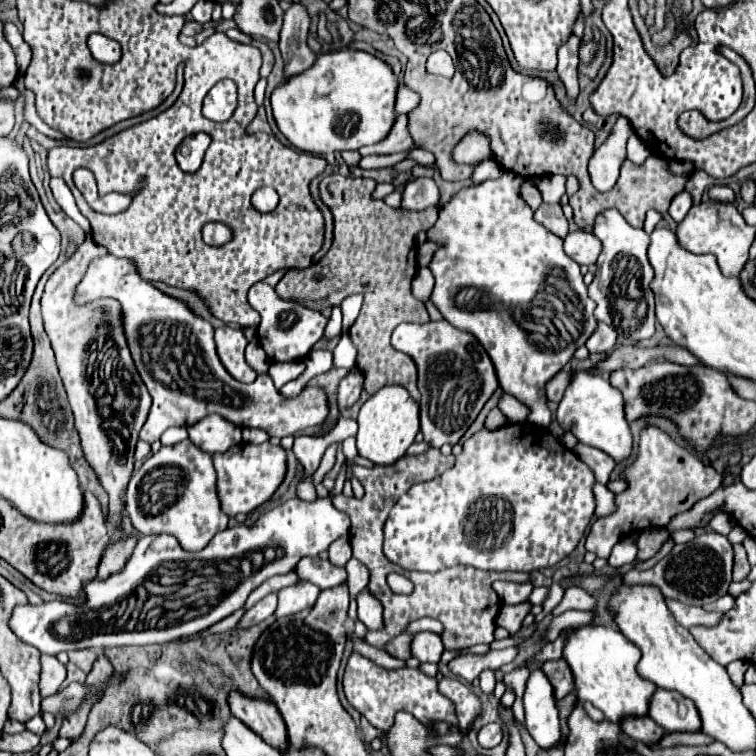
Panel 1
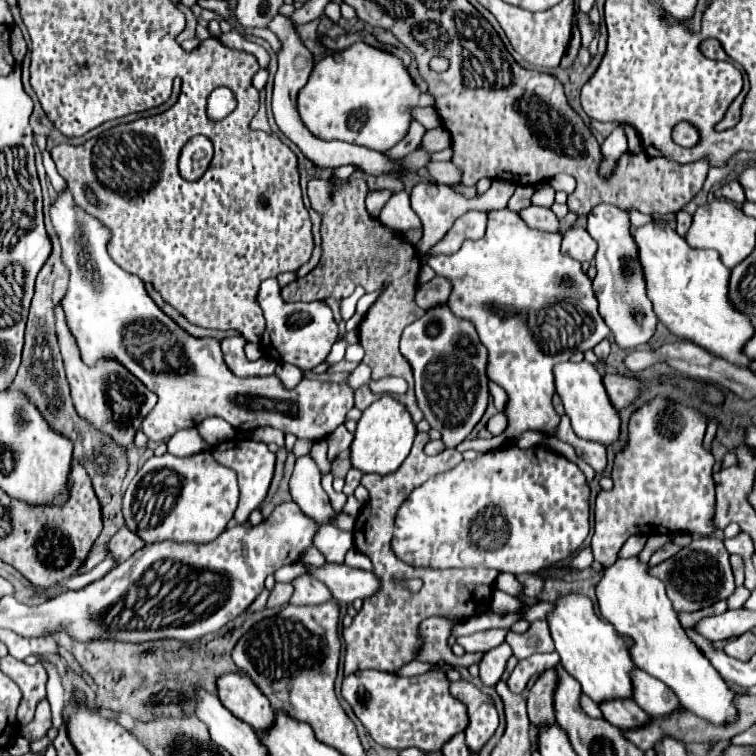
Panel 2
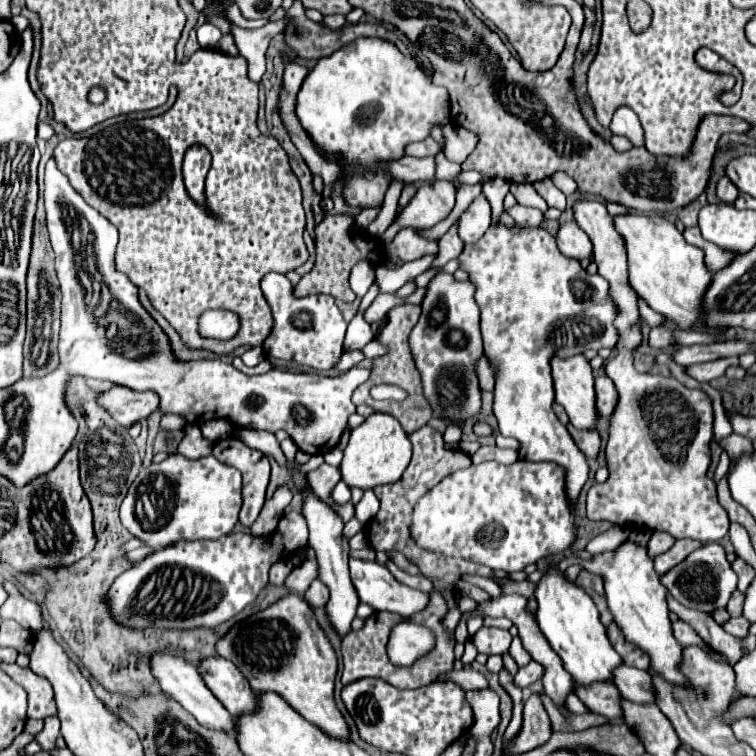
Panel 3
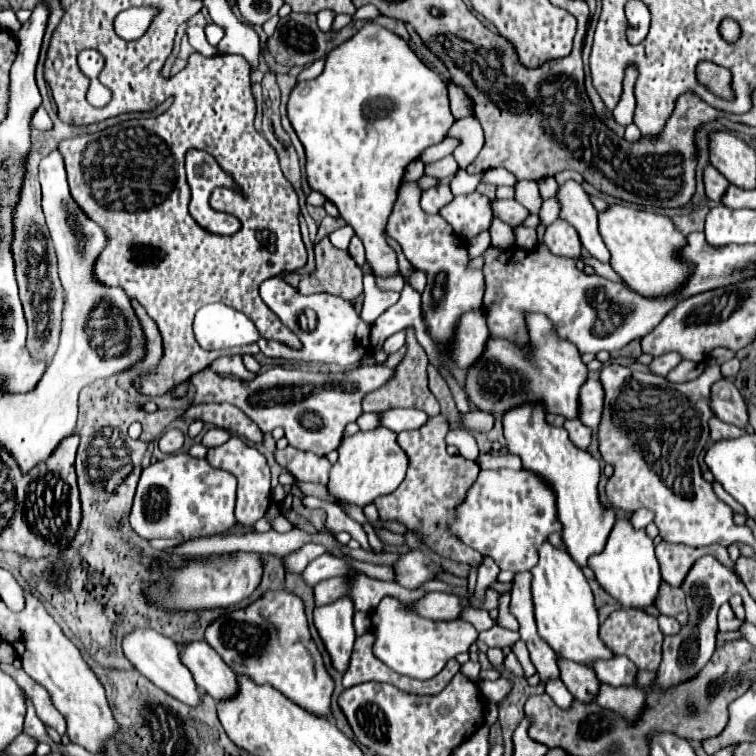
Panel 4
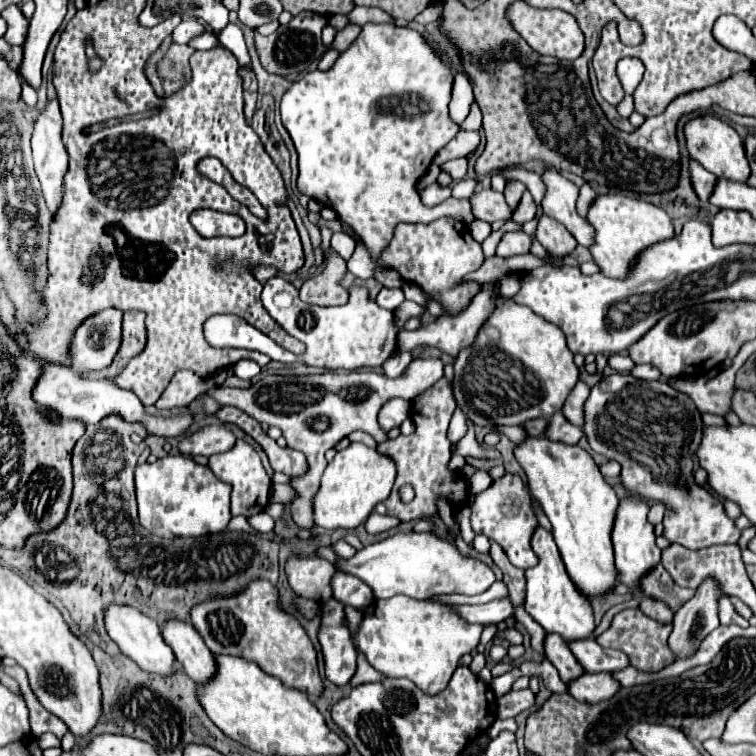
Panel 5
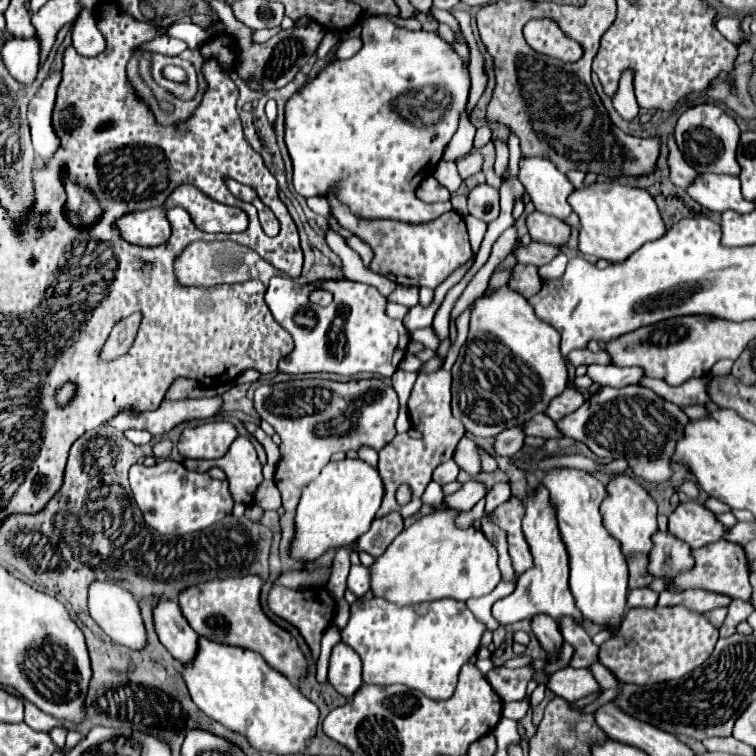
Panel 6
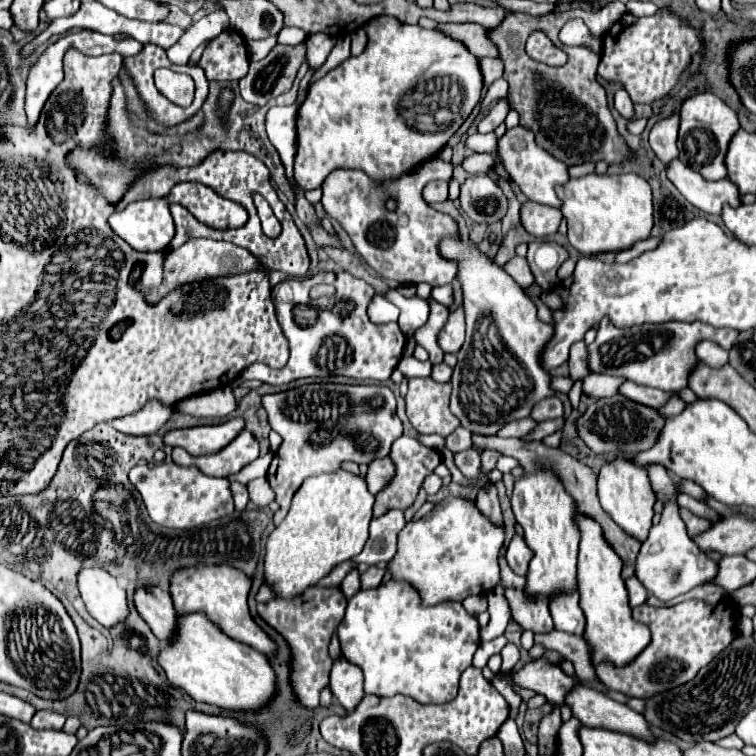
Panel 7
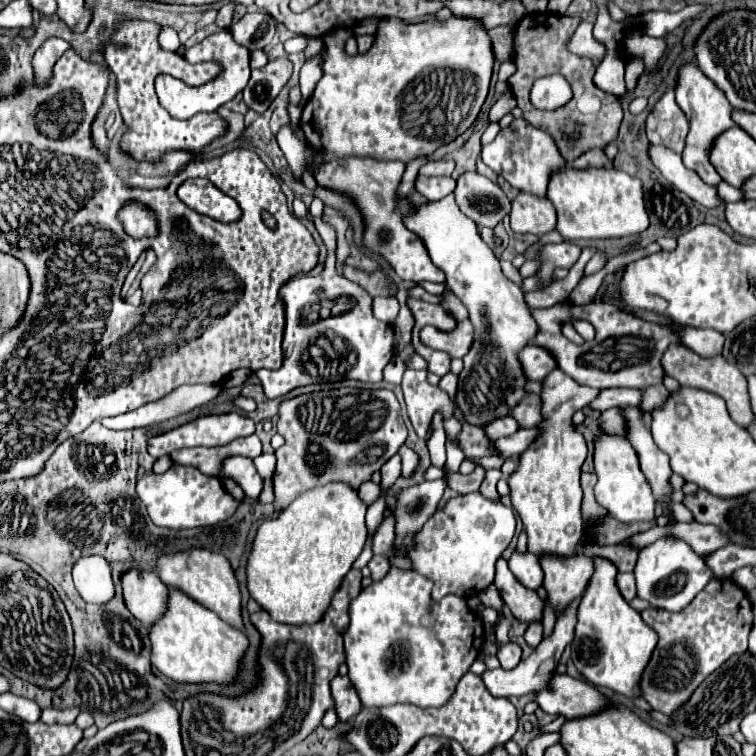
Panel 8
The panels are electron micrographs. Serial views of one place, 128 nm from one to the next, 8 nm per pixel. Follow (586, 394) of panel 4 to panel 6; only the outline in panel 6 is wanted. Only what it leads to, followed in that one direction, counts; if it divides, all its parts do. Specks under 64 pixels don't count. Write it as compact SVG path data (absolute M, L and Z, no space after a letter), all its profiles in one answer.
M566 388L560 396L556 396L550 402L550 406L546 408L544 414L550 416L552 420L560 420L562 416L578 410L582 406L582 402L584 402L584 398L582 398L582 394L576 388Z

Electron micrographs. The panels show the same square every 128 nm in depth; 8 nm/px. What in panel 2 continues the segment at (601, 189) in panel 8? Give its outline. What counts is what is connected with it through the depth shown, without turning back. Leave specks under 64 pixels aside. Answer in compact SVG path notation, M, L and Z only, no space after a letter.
M650 222L632 232L638 246L638 258L644 270L646 294L654 304L658 320L676 336L686 338L732 364L748 364L742 346L754 334L748 316L734 312L726 300L726 284L730 270L718 260L716 252L698 250L676 234L668 224Z

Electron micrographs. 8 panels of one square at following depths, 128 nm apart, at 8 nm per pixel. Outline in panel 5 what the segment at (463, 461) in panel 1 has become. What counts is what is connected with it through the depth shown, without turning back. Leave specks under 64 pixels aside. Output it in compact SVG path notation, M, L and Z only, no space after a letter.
M506 474L502 480L496 480L488 490L476 494L470 520L472 520L474 532L486 534L490 540L498 542L514 566L528 570L538 564L538 558L530 548L530 538L538 520L532 512L532 496L526 484L520 480L520 476Z

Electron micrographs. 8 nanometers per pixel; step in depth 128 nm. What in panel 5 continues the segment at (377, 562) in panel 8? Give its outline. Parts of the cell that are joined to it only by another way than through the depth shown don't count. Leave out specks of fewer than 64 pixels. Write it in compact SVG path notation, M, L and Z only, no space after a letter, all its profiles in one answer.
M348 572L334 574L332 592L334 592L336 600L340 600L342 604L350 604L354 608L360 608L360 606L374 602L370 588L366 588L366 584L362 584L362 580L358 580L356 576L352 576Z

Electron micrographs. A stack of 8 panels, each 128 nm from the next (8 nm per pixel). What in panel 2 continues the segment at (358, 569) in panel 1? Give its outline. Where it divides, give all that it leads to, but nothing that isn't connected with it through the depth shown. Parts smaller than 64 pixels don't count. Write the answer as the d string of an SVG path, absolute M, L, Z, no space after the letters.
M352 548L348 554L346 554L346 564L354 566L354 568L366 568L366 570L372 570L372 562L366 554L362 554L360 550Z

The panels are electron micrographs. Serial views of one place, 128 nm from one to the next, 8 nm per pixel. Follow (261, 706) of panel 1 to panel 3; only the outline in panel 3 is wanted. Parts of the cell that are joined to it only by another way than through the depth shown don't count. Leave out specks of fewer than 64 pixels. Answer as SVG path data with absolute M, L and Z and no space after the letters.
M208 656L198 664L198 672L210 692L232 716L240 716L256 708L256 694L230 660L224 660L222 656Z

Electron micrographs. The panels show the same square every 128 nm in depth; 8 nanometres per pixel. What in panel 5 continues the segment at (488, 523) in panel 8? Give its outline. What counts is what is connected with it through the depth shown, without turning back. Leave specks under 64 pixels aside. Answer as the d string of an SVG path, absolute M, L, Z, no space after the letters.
M398 532L362 548L350 560L340 560L340 570L358 576L372 588L374 598L384 600L396 594L416 600L430 600L442 594L474 596L488 590L496 580L490 564L482 562L478 556L462 554L454 542L432 532Z

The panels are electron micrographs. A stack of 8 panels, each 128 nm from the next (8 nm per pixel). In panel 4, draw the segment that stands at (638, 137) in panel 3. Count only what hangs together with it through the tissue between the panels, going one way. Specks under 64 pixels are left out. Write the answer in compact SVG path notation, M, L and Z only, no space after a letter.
M630 64L626 74L624 74L624 92L622 92L622 98L620 98L618 106L614 108L614 118L622 126L632 124L632 120L634 120L634 106L636 106L636 100L634 100L634 82L636 82L636 78L638 78L638 70Z

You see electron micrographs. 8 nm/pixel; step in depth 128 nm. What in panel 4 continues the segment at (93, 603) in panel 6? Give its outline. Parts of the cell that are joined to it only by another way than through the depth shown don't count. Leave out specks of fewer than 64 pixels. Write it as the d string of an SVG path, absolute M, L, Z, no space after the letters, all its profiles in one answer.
M134 628L132 632L124 634L122 650L124 650L124 656L132 662L132 666L140 674L144 674L150 682L154 682L158 688L162 688L170 696L178 698L180 702L194 706L202 698L202 692L196 688L190 670L186 670L186 666L180 660L178 644L174 640L170 640L168 636L164 636L152 628Z

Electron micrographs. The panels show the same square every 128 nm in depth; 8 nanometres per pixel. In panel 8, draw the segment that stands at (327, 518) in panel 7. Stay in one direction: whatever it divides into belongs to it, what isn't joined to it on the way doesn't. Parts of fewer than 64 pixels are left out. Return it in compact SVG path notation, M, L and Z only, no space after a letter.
M334 482L322 488L314 488L294 500L278 516L264 520L252 540L252 548L246 562L246 588L262 610L280 624L316 624L328 610L332 596L340 588L344 576L350 572L354 560L360 556L366 542L366 506L358 500L354 488L342 482Z

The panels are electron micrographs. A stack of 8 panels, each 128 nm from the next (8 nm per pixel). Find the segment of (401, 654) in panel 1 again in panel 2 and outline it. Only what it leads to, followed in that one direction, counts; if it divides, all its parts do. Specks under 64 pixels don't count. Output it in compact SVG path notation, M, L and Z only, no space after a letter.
M433 616L422 622L422 638L424 638L424 648L420 652L422 662L432 662L432 664L452 664L452 666L470 666L478 662L484 653L466 653L464 656L454 656L451 647L448 646L448 638L453 627L458 621L448 618Z

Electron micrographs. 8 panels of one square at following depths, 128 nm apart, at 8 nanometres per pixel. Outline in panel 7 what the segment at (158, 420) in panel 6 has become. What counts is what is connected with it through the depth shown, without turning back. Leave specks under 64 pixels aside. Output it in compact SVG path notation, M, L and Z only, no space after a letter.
M230 386L192 395L178 404L178 412L194 416L212 416L224 418L236 410L236 398Z

